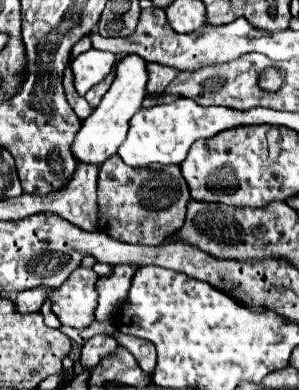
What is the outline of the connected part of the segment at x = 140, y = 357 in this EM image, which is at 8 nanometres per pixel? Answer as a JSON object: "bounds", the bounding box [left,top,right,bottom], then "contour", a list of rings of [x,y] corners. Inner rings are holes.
{"bounds":[112,332,156,374],"contour":[[[114,332],[112,334],[116,338],[116,342],[120,346],[124,346],[140,364],[140,368],[146,372],[146,374],[152,374],[152,368],[156,364],[156,348],[152,342],[148,340],[140,340],[140,338],[134,338],[134,336],[128,336],[124,332]]]}

